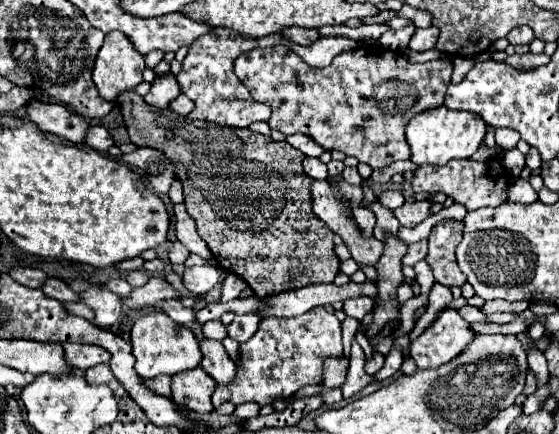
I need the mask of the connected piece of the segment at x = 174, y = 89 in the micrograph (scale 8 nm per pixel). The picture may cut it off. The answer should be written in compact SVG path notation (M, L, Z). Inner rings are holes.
M172 72L168 74L162 74L162 76L156 76L154 82L152 82L152 88L150 92L144 96L144 100L152 106L158 106L158 108L168 108L168 102L172 102L172 98L176 98L180 94L180 86L178 86L178 80Z

